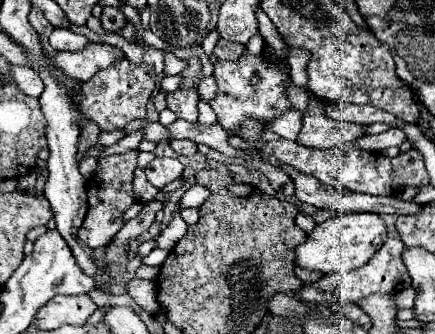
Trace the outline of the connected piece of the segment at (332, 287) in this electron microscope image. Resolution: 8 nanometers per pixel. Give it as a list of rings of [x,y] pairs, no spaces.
[[[388,238],[368,264],[364,264],[356,270],[350,270],[346,274],[338,274],[338,272],[328,274],[310,286],[304,286],[300,292],[296,292],[296,296],[300,296],[306,302],[316,302],[316,304],[322,304],[322,302],[358,304],[358,300],[364,300],[372,294],[396,294],[396,292],[410,286],[410,276],[404,268],[404,262],[402,262],[402,250],[404,250],[404,244],[400,238]]]

